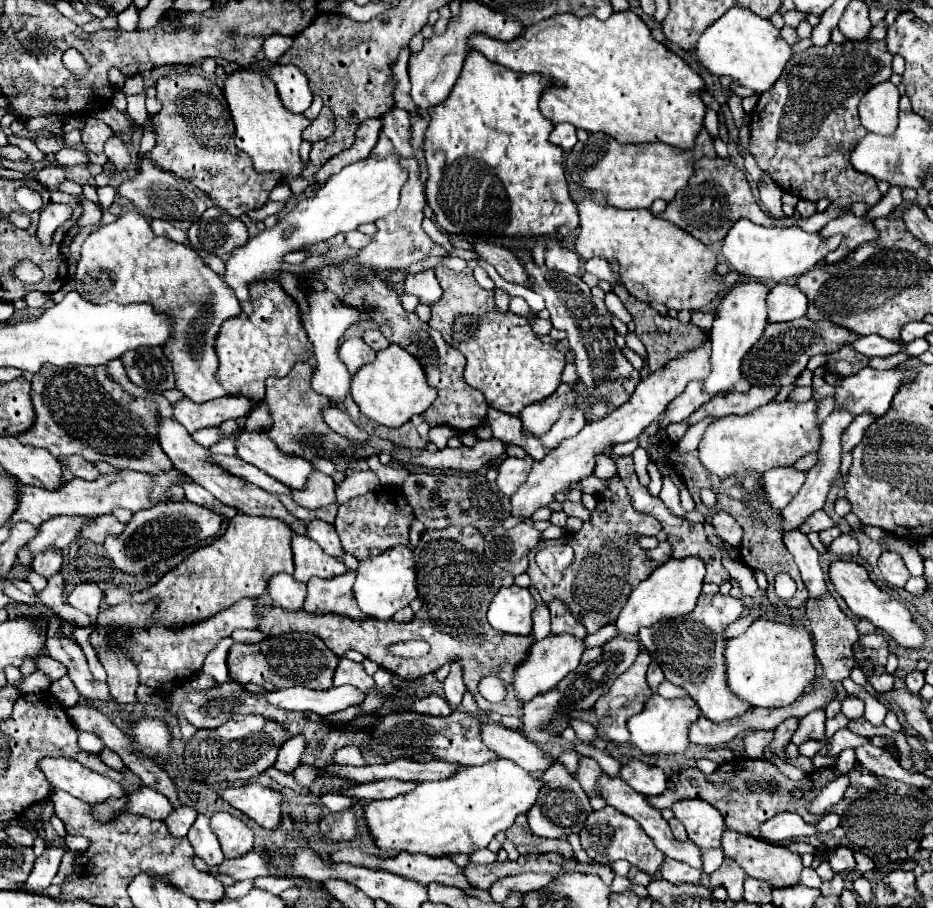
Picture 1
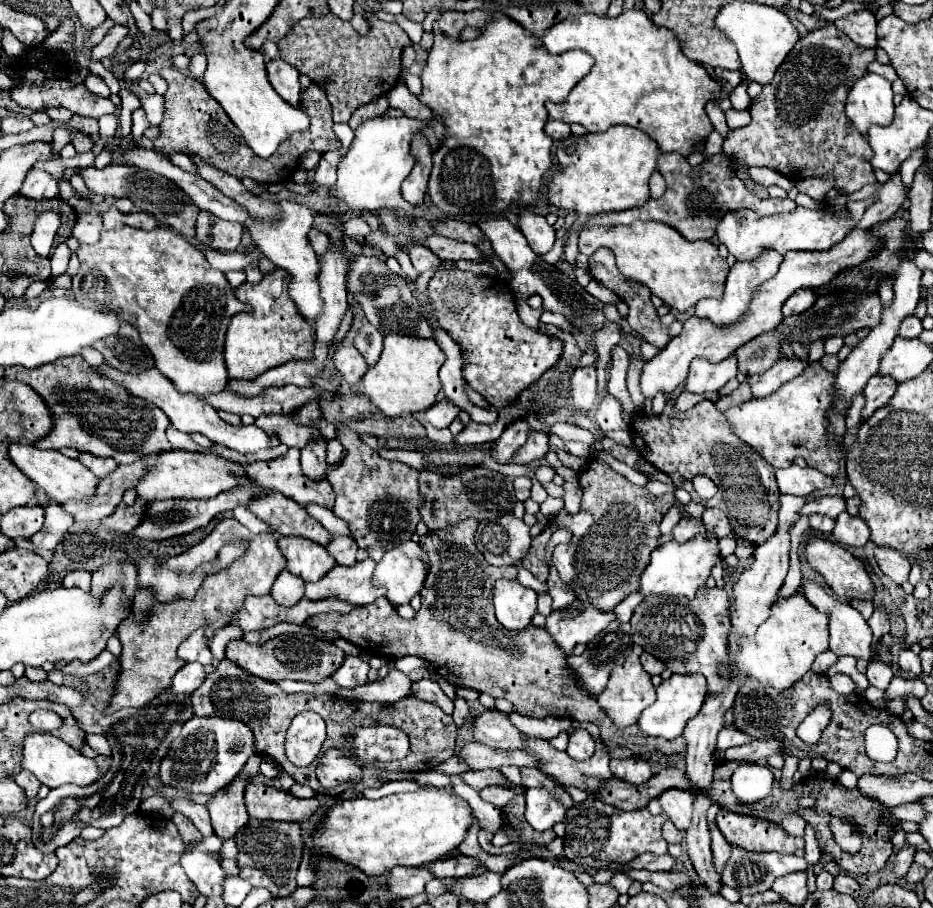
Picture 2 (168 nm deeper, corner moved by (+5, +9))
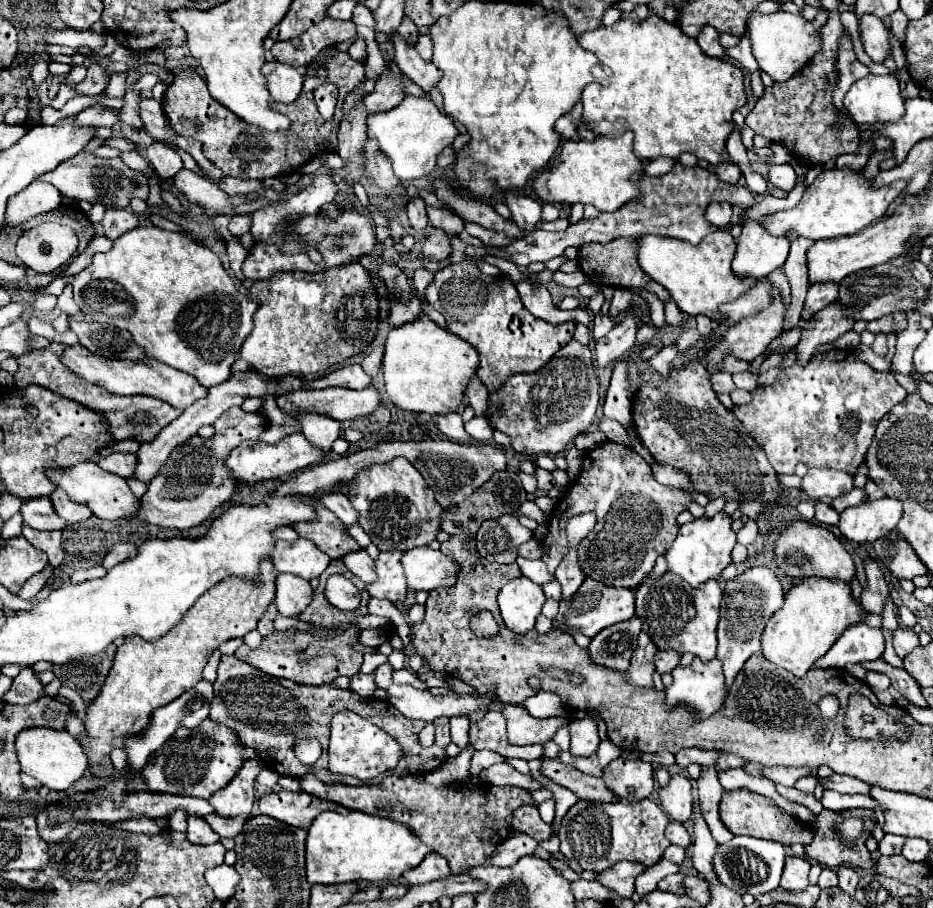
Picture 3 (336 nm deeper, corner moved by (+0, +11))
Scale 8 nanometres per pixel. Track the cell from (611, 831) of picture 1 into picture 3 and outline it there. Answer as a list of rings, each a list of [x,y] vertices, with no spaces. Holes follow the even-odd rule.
[[[577,801],[563,817],[559,829],[559,851],[567,861],[577,863],[581,869],[605,871],[619,861],[633,861],[645,867],[655,865],[663,851],[671,845],[665,837],[669,817],[653,801],[641,801],[641,805],[629,805],[627,801],[599,803],[599,801]]]

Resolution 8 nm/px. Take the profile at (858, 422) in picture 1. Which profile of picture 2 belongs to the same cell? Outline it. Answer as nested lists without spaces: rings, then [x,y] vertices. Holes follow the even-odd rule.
[[[874,375],[868,381],[866,389],[862,391],[862,395],[866,399],[866,405],[862,409],[862,417],[868,419],[876,409],[884,407],[884,403],[888,403],[890,397],[894,395],[894,389],[896,389],[896,385],[892,383],[892,379],[888,379],[884,375]]]

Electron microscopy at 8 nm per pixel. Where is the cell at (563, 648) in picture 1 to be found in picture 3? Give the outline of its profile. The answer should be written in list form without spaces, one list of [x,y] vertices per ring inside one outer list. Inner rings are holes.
[[[587,577],[579,591],[571,599],[561,599],[559,601],[559,615],[557,621],[565,621],[569,627],[577,627],[583,635],[595,637],[601,629],[627,621],[635,615],[635,593],[633,589],[617,589],[617,587],[607,587],[601,581],[595,581]]]

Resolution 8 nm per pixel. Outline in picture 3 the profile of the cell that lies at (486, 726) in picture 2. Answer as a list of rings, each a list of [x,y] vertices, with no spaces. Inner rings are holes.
[[[507,705],[503,709],[507,719],[507,735],[509,741],[515,745],[535,745],[553,739],[557,729],[569,723],[569,717],[547,717],[537,719],[529,715],[523,705]]]

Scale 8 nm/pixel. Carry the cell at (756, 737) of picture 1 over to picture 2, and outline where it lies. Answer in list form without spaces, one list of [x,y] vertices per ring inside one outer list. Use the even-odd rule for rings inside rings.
[[[726,725],[726,727],[722,727],[722,731],[720,731],[720,735],[718,735],[718,749],[728,749],[728,747],[736,747],[736,745],[748,745],[748,743],[752,743],[754,741],[754,737],[752,735],[748,735],[748,733],[744,733],[744,731],[740,731],[738,727],[734,727],[734,725]]]

